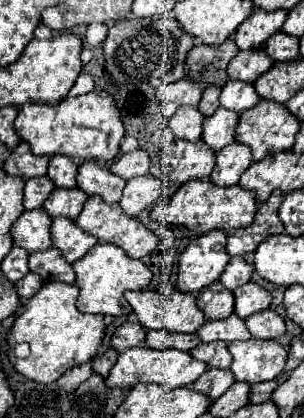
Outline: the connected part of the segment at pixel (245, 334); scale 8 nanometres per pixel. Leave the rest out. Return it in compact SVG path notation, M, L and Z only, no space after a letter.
M230 315L226 319L218 319L218 321L206 321L196 331L196 335L200 337L202 343L212 343L212 341L232 343L232 341L246 341L252 337L244 325L244 319L238 319L236 315Z

